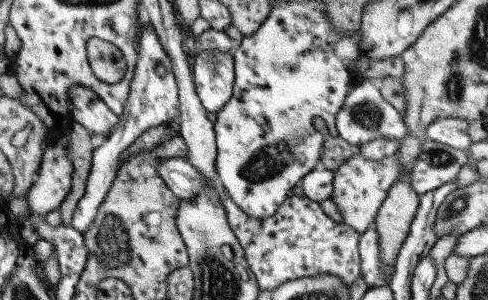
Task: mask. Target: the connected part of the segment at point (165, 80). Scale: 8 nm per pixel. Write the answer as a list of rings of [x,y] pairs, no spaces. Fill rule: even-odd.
[[[145,21],[143,31],[140,33],[137,42],[136,64],[134,75],[129,84],[129,93],[125,100],[122,114],[116,126],[104,139],[103,143],[92,151],[92,165],[89,175],[84,185],[84,194],[78,199],[75,206],[70,227],[81,231],[81,234],[91,225],[97,208],[104,200],[109,186],[115,177],[117,167],[119,167],[122,151],[129,147],[135,139],[149,128],[165,124],[173,119],[177,119],[178,110],[178,87],[172,73],[172,67],[165,51],[159,43],[153,28]]]

